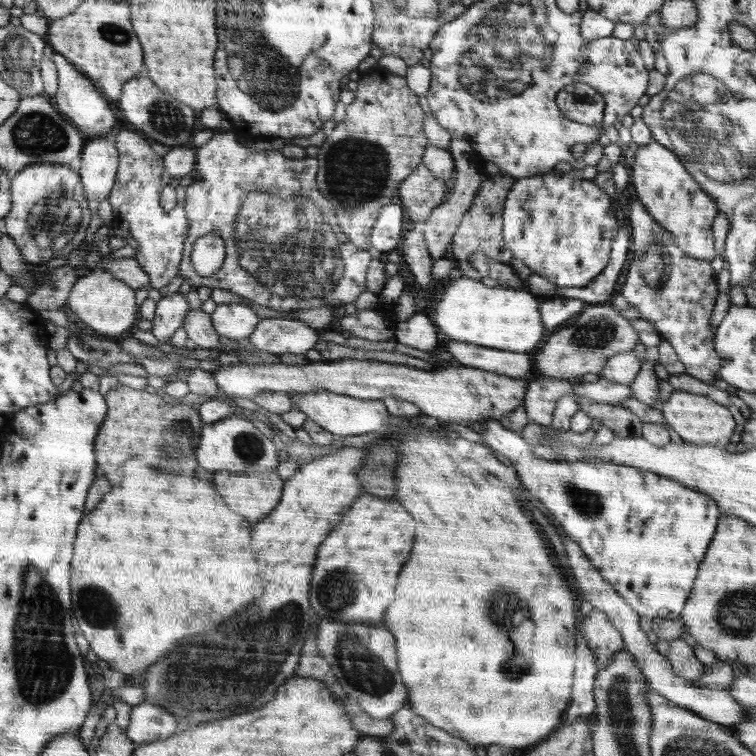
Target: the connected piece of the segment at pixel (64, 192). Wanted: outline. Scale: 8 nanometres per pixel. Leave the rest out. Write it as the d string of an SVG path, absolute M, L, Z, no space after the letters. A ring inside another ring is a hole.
M41 163L22 170L13 179L12 190L14 205L7 222L6 233L18 244L24 256L30 263L47 263L60 254L67 256L77 250L85 240L86 230L89 227L91 212L88 211L80 175L75 168L61 166L55 163Z

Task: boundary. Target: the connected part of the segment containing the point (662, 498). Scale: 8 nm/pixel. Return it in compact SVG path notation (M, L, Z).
M482 419L484 445L500 452L512 462L522 485L537 497L574 542L580 545L590 563L604 580L626 599L639 614L655 619L680 618L686 600L694 588L698 566L704 560L710 541L716 533L718 504L710 496L688 487L677 479L641 467L604 460L549 461L537 457L522 434L502 426L498 419Z

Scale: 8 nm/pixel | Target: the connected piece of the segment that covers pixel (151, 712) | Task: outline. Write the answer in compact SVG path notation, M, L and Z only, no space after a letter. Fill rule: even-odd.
M142 702L132 708L126 734L139 746L164 741L178 733L177 718L165 708Z

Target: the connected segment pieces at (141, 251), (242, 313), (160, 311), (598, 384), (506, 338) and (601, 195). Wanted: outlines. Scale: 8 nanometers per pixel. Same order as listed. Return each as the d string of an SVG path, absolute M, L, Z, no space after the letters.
M131 127L120 131L115 138L121 158L117 181L109 195L109 204L116 216L128 221L130 236L138 242L134 258L150 277L150 287L160 290L160 287L166 286L178 276L184 240L189 234L188 218L181 207L169 212L162 209L161 193L166 185L171 184L172 177L165 170L163 156L150 147L151 141Z
M222 304L212 312L214 330L229 339L250 336L250 310L244 304Z
M180 292L162 297L156 304L155 318L151 320L151 332L156 340L169 342L172 334L183 327L188 312L187 298Z
M601 377L596 382L584 380L574 381L572 394L577 398L588 398L594 402L608 403L612 405L622 404L632 393L628 384L610 382Z
M462 276L447 286L437 303L432 322L454 341L520 353L538 348L546 336L540 310L542 299L525 289L490 288Z
M577 172L549 173L516 180L502 210L502 237L513 256L522 260L533 273L546 277L560 287L583 287L602 273L618 231L616 208L610 195L593 180L584 180Z

